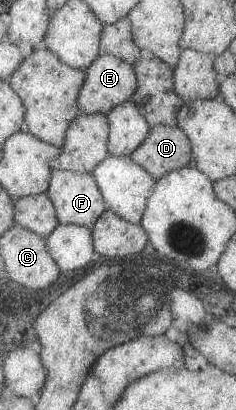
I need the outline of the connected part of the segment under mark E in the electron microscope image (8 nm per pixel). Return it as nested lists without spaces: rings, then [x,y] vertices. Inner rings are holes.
[[[102,53],[86,70],[87,78],[79,93],[79,105],[84,114],[106,113],[132,100],[139,81],[133,64]]]

